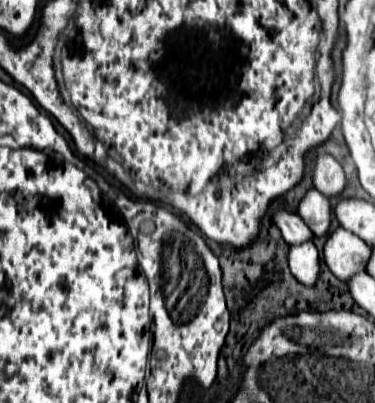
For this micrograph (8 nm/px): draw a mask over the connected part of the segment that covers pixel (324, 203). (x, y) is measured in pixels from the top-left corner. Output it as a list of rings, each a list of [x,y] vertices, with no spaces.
[[[313,188],[301,200],[299,216],[305,220],[305,224],[313,230],[315,236],[327,236],[331,226],[331,216],[333,216],[331,200]]]

